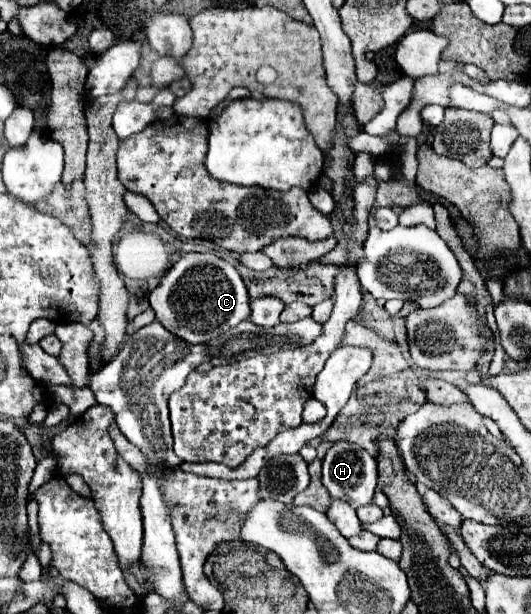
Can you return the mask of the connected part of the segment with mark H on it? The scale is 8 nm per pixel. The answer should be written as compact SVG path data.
M334 442L322 460L322 484L326 486L332 498L346 500L352 508L360 508L372 502L376 490L376 478L378 478L376 458L358 444Z

